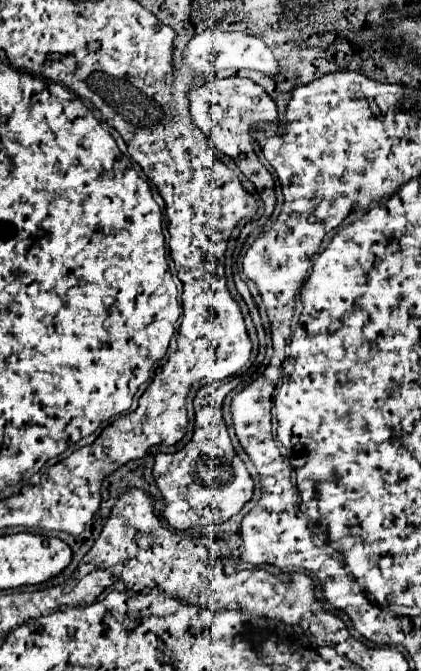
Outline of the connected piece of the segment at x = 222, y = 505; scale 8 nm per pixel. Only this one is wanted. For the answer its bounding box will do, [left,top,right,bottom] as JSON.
[153,376,253,530]

